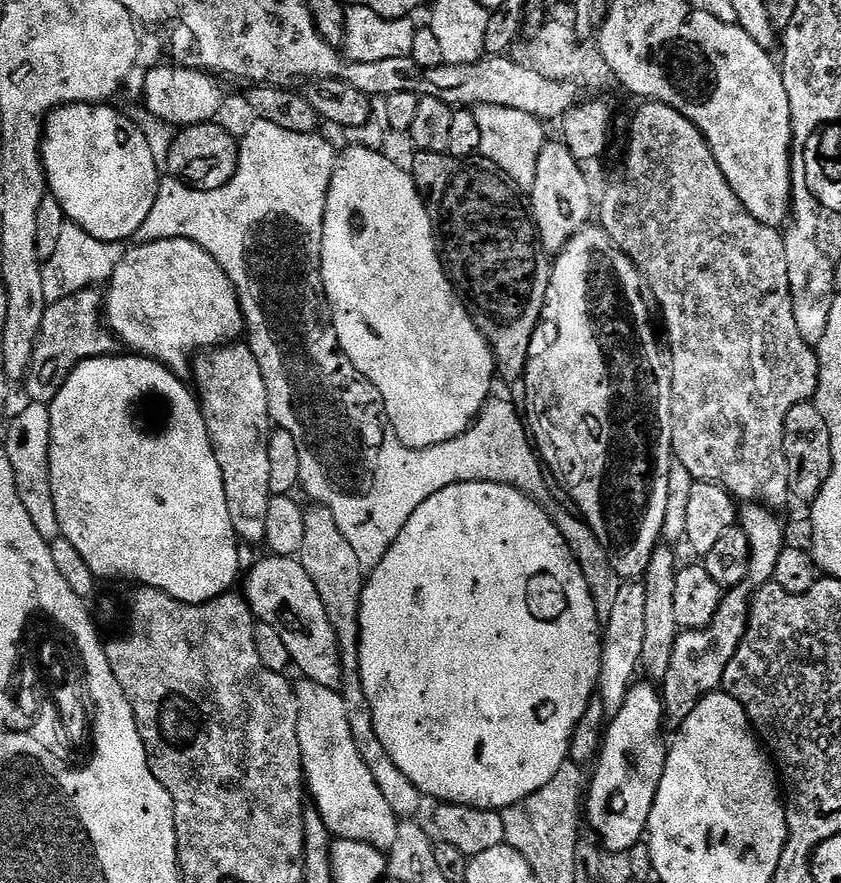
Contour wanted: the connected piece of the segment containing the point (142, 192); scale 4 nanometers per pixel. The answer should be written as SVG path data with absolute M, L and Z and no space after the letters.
M107 103L102 104L67 104L61 108L56 108L48 114L48 119L44 121L44 146L42 155L44 157L44 174L48 177L48 191L59 202L64 211L65 217L71 223L77 224L82 230L86 230L86 234L90 234L99 240L106 242L128 242L135 237L138 226L142 226L142 222L146 222L146 214L150 214L150 209L154 207L156 195L160 189L160 181L162 172L157 167L154 155L150 152L150 145L143 138L142 130L139 129L133 121L127 119L123 111L116 112Z

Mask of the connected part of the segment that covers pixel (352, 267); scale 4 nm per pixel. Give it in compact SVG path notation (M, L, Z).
M359 147L348 148L345 152L339 153L330 182L322 230L322 282L328 295L328 306L340 348L346 354L346 358L354 362L354 370L358 370L358 374L365 376L376 387L378 394L382 394L384 412L392 424L393 434L408 448L429 448L462 434L479 416L493 395L492 376L494 380L497 375L496 359L492 356L488 340L480 333L480 327L476 325L473 313L466 307L465 301L458 295L448 273L444 270L436 233L432 227L432 215L428 212L428 206L424 203L420 189L416 187L411 171L407 167L399 168L390 157L383 156L375 147Z

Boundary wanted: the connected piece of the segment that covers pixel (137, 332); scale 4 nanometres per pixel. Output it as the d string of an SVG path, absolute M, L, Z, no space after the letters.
M186 238L129 247L107 288L102 316L109 332L125 349L157 360L181 378L189 375L190 361L197 354L231 345L246 332L244 311L226 270Z

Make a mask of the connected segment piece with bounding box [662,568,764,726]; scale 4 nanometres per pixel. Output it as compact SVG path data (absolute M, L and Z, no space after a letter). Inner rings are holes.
M750 568L741 584L727 589L721 595L718 614L714 614L710 626L681 631L674 642L670 670L666 670L666 678L662 682L664 714L671 723L673 720L673 725L679 726L686 718L690 718L690 710L698 706L702 697L723 685L726 666L730 666L730 658L734 658L748 629L752 594L763 585L760 576L756 576L756 568Z

